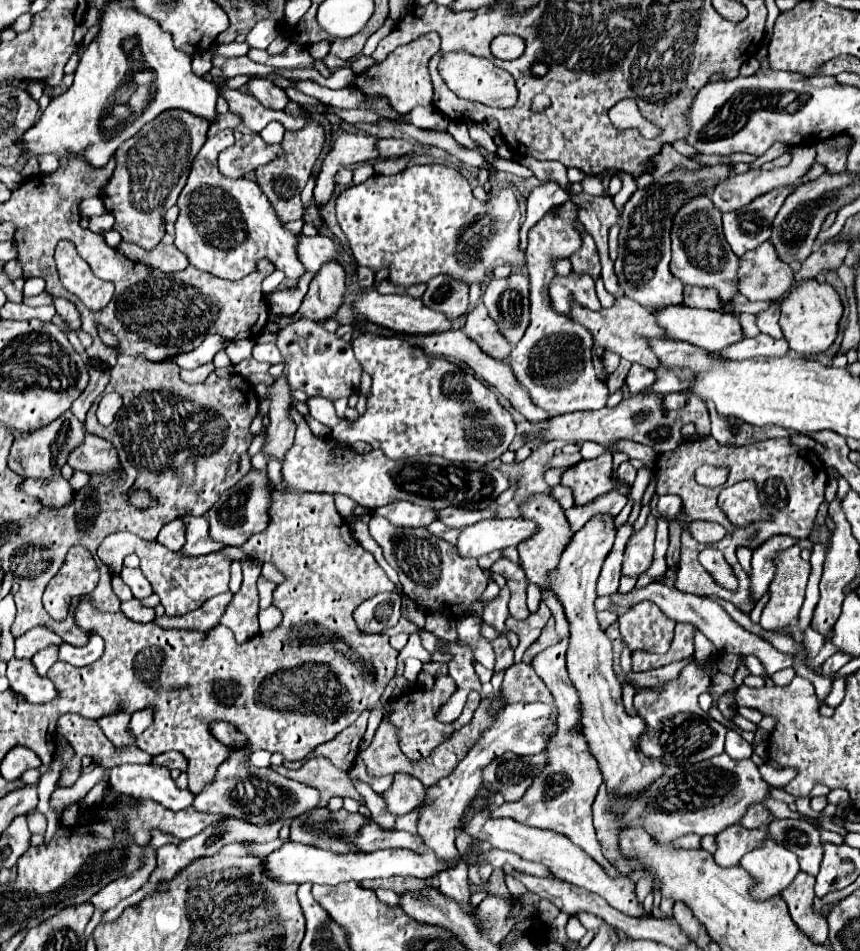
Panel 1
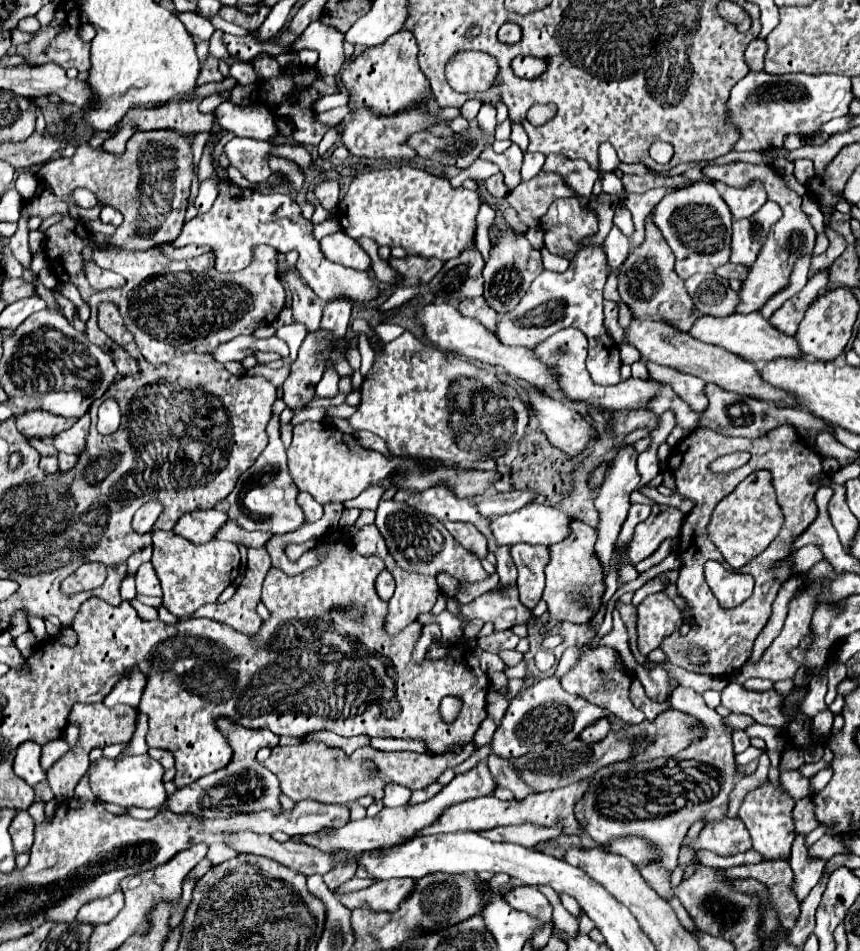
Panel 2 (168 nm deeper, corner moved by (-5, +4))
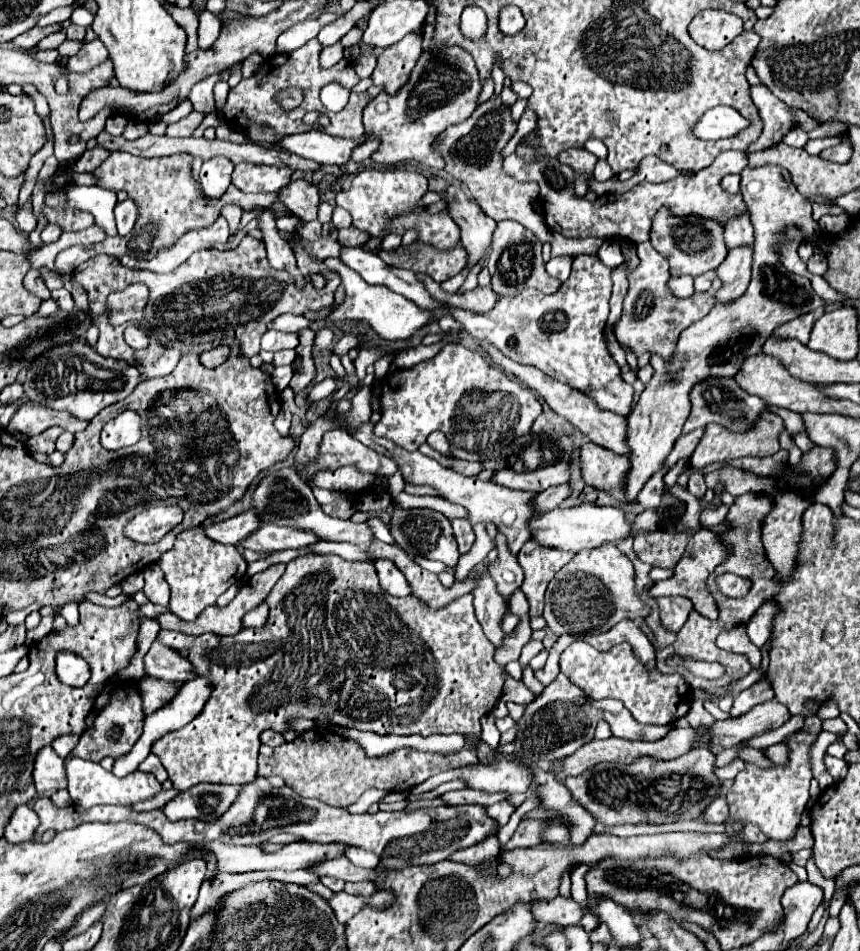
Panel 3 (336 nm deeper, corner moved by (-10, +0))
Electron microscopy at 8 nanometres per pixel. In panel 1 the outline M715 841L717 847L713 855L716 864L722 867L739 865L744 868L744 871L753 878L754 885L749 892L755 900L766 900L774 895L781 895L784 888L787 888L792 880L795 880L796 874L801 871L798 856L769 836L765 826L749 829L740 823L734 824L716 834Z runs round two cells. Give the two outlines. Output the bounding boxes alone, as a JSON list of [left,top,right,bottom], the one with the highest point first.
[[713,823,767,867],[739,834,801,900]]

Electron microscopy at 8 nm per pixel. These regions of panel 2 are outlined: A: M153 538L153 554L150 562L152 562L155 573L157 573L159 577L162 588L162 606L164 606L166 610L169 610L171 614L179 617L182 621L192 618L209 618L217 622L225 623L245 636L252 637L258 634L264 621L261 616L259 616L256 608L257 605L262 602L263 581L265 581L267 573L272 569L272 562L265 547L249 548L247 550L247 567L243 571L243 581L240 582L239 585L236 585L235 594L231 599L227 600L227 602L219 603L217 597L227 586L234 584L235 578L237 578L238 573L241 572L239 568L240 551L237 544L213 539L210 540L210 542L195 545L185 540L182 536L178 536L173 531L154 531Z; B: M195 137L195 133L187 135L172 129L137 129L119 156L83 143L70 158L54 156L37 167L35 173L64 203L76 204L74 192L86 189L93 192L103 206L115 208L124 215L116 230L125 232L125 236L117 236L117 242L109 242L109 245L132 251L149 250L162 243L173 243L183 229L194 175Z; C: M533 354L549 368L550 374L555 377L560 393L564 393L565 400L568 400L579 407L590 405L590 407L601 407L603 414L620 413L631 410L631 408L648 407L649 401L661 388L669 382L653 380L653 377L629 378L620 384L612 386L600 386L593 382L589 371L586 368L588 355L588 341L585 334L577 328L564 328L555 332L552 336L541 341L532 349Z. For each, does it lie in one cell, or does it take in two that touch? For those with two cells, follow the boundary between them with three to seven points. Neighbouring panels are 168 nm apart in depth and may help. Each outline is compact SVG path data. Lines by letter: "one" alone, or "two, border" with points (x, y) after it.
A: two, border (216, 601), (201, 605), (195, 611), (180, 619)
B: one
C: one

